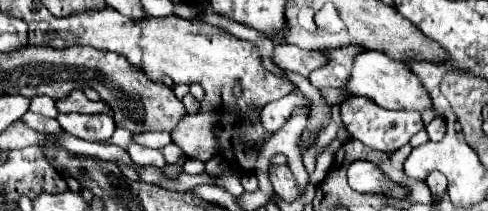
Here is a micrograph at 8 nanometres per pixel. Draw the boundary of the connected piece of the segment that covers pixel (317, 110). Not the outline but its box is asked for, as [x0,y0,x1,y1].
[285,71,332,153]

